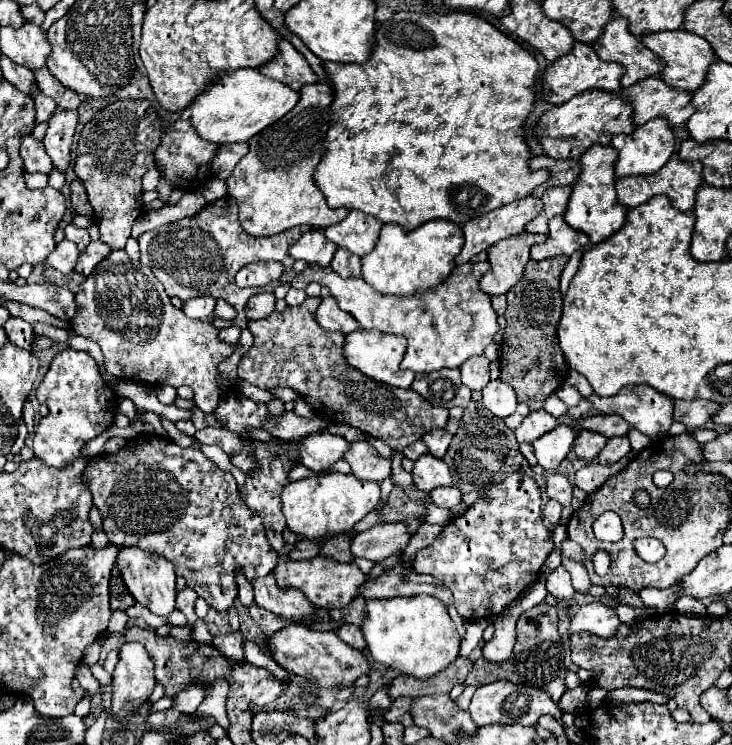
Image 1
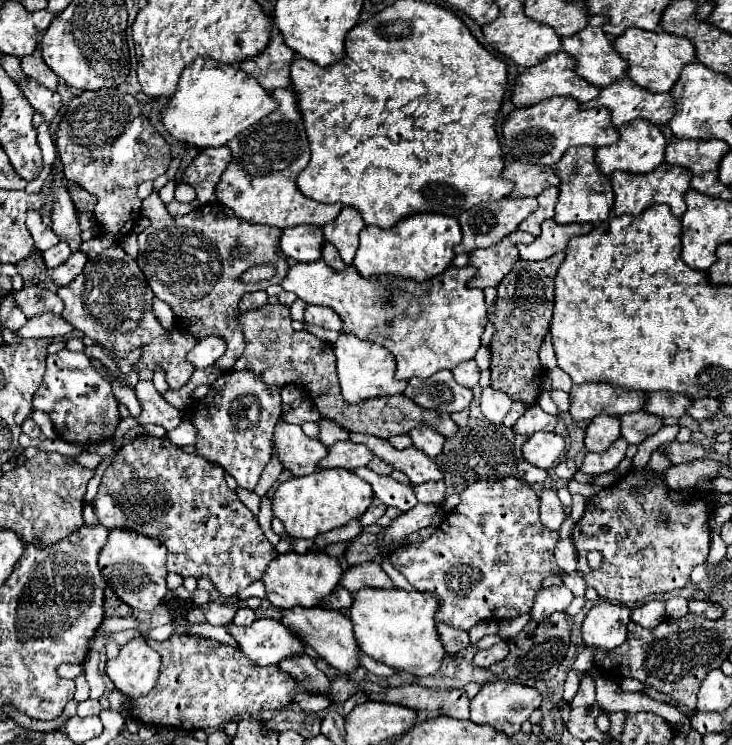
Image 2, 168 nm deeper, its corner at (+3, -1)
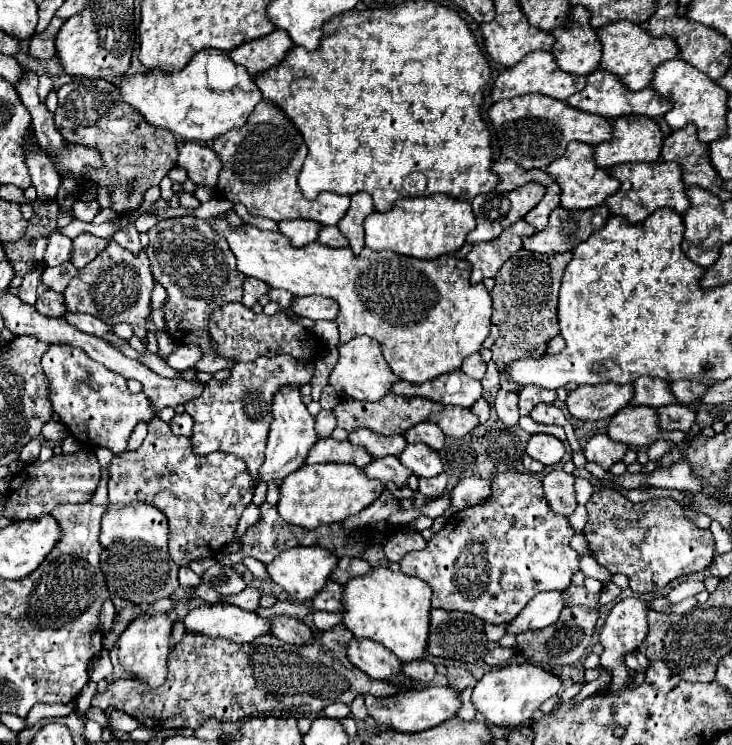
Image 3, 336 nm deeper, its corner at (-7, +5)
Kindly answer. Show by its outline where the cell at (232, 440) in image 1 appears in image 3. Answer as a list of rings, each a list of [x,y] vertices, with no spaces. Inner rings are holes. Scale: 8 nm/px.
[[[183,413],[183,415],[175,415],[171,419],[171,431],[175,435],[183,435],[183,437],[189,437],[191,435],[191,429],[193,429],[193,419],[189,413]]]

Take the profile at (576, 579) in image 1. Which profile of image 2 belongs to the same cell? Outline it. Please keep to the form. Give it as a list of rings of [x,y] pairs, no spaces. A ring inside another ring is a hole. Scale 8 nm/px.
[[[561,539],[555,547],[555,559],[557,559],[557,565],[571,573],[571,563],[577,563],[577,553],[575,553],[575,545],[571,539]]]

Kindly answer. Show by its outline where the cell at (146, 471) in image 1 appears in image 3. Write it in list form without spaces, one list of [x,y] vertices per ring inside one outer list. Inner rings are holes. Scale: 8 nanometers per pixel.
[[[159,417],[151,419],[149,433],[139,449],[115,455],[109,465],[109,503],[119,507],[145,503],[163,511],[169,521],[169,555],[179,567],[189,567],[191,561],[211,557],[223,551],[227,545],[235,543],[239,517],[251,503],[253,491],[255,483],[241,459],[229,453],[209,453],[203,457],[195,455],[191,449],[191,441],[187,437],[173,435],[169,425]]]

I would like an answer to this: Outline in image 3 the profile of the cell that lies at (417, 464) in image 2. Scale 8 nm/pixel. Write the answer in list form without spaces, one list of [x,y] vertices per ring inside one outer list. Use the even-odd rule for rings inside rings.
[[[423,443],[407,445],[401,451],[399,461],[403,467],[411,469],[415,477],[435,477],[443,471],[443,461],[441,461],[439,453]]]

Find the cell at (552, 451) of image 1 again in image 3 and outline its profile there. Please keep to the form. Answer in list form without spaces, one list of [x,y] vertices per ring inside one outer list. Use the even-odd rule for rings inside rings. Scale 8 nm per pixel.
[[[531,435],[527,443],[527,455],[551,467],[565,455],[565,443],[553,435]]]

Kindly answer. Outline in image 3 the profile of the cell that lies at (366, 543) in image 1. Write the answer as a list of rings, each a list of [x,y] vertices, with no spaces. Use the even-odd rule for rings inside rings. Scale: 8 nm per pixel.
[[[477,477],[463,479],[449,493],[449,497],[451,497],[449,511],[457,513],[457,511],[461,511],[465,507],[473,507],[475,503],[479,503],[479,499],[487,499],[489,493],[491,493],[491,481],[477,479]]]

